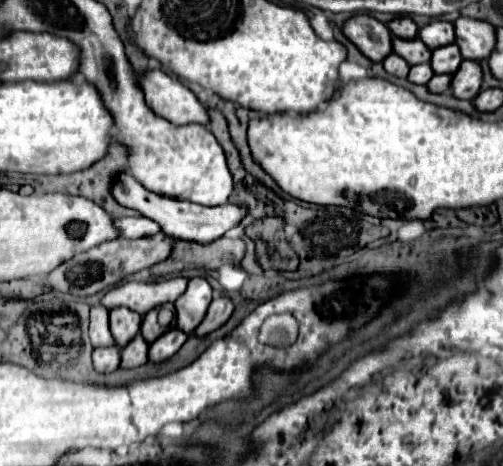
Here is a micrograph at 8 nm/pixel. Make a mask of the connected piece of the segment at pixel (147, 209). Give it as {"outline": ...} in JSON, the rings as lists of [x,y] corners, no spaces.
{"outline":[[[120,176],[118,184],[112,188],[114,198],[126,206],[126,208],[134,208],[138,210],[142,216],[152,218],[154,222],[160,224],[162,232],[166,232],[168,236],[174,236],[178,240],[192,240],[192,242],[214,242],[218,238],[222,238],[230,228],[238,226],[244,216],[248,214],[246,206],[240,204],[222,204],[222,206],[200,206],[200,204],[192,204],[192,202],[184,202],[184,200],[172,200],[166,196],[158,196],[150,190],[146,190],[142,184],[138,184],[138,180],[134,176]]]}

